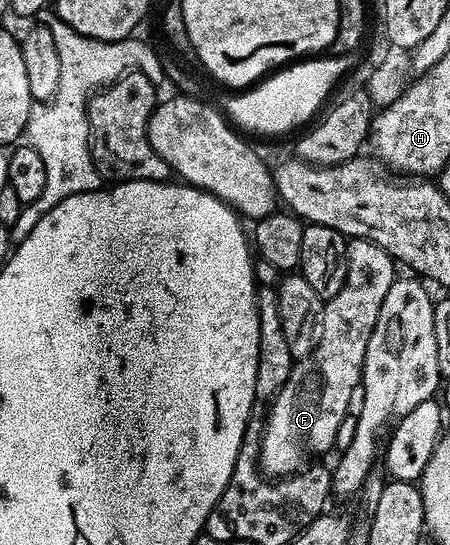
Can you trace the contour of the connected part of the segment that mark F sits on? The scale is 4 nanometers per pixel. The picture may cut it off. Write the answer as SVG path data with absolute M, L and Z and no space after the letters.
M366 238L349 239L346 259L348 272L344 288L340 288L336 296L325 299L313 352L295 361L284 388L280 388L268 407L258 448L258 460L267 475L296 474L307 465L309 454L333 451L336 428L348 417L346 409L350 401L353 398L355 401L368 336L372 336L372 328L376 328L380 304L384 304L384 296L388 296L388 288L394 283L396 263L384 248Z

